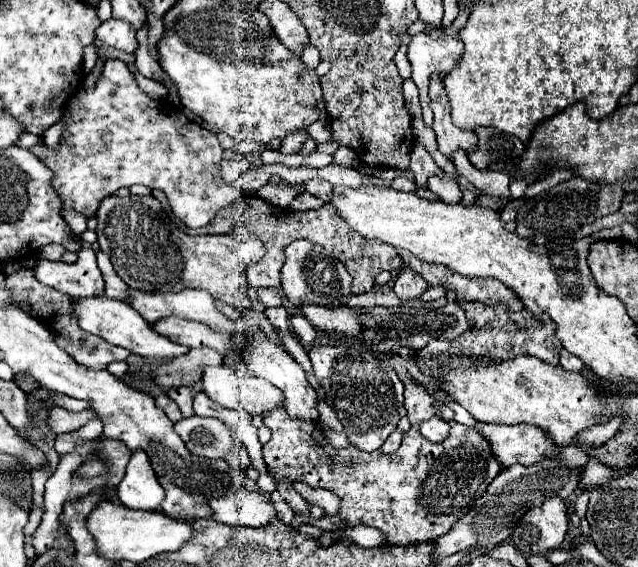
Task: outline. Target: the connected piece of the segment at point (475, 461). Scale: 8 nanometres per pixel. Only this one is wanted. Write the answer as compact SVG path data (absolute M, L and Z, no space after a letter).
M410 349L394 351L392 357L384 355L404 383L407 416L416 419L410 421L412 426L402 437L400 449L392 455L384 455L382 451L364 453L354 445L336 451L318 423L290 419L282 407L264 413L264 425L272 431L272 439L264 445L264 461L270 475L290 477L292 481L304 481L310 487L322 487L340 495L340 515L346 521L344 527L376 527L388 537L388 543L394 545L426 543L444 535L448 527L474 507L476 499L484 495L488 483L492 483L502 469L484 435L472 427L452 423L450 437L442 443L430 443L420 435L420 418L436 415L436 408L432 393L414 381L406 369L406 359L410 355L414 355Z

